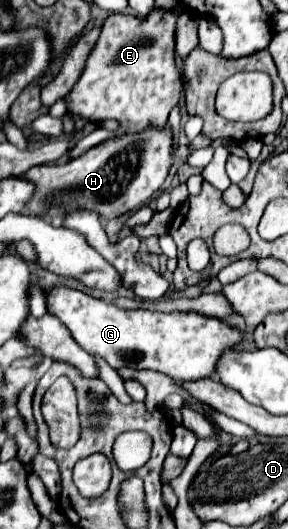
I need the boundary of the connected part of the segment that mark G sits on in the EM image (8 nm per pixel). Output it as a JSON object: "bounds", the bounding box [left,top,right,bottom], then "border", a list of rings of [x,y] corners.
{"bounds":[48,287,244,381],"border":[[[54,287],[48,293],[48,311],[72,331],[74,339],[90,355],[104,357],[110,367],[152,369],[170,375],[174,381],[198,381],[200,377],[214,375],[220,353],[224,349],[236,349],[244,341],[240,329],[216,317],[198,313],[152,313],[142,309],[126,311],[70,287]]]}

